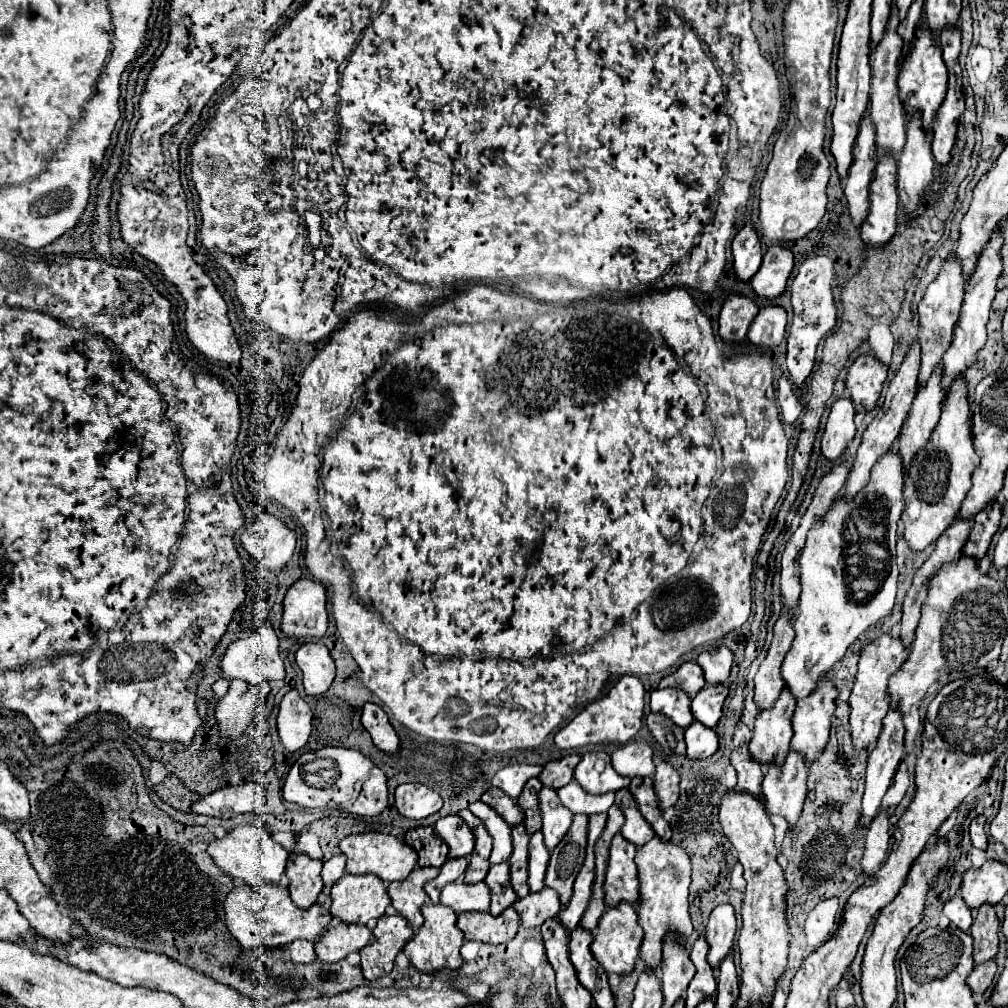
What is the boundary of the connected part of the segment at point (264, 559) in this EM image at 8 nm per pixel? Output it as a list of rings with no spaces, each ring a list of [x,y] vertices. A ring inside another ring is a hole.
[[[264,514],[242,534],[242,546],[262,568],[280,572],[294,554],[296,534],[278,518]]]

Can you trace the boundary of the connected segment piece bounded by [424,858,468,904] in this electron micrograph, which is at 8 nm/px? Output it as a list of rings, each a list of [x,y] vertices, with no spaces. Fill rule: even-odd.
[[[454,858],[454,860],[444,862],[444,866],[440,868],[440,874],[438,874],[432,882],[428,882],[428,884],[424,886],[424,892],[430,896],[430,900],[432,900],[434,904],[438,902],[440,890],[442,890],[446,884],[450,884],[450,882],[458,880],[460,876],[464,876],[466,866],[468,866],[468,860],[466,860],[466,858]]]

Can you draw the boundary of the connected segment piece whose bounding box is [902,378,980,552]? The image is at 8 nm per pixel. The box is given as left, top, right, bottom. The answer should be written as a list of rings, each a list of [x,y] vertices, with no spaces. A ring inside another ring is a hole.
[[[956,378],[948,388],[942,416],[938,426],[932,430],[932,438],[928,440],[926,448],[914,454],[912,464],[904,474],[904,540],[912,552],[924,550],[926,546],[934,544],[936,538],[958,518],[960,504],[966,492],[972,486],[972,470],[978,464],[978,456],[972,450],[972,422],[970,422],[970,408],[968,408],[968,390],[966,380]]]

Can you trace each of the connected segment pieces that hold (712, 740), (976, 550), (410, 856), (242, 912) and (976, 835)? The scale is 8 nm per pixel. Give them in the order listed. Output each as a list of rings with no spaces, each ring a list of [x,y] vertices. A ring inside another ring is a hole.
[[[692,722],[686,728],[684,736],[686,736],[686,746],[688,746],[686,756],[690,760],[708,758],[718,750],[718,736],[716,736],[714,728],[702,726],[700,722]]]
[[[994,500],[982,512],[978,512],[974,516],[974,528],[970,532],[970,538],[968,538],[962,554],[968,554],[968,556],[980,560],[986,554],[990,540],[992,540],[994,532],[998,530],[998,524],[1000,524],[1000,504]]]
[[[364,832],[364,834],[346,836],[340,842],[340,850],[348,858],[348,864],[346,864],[348,874],[376,874],[378,878],[382,878],[384,884],[408,878],[408,874],[414,870],[418,860],[416,852],[404,840],[398,840],[390,834],[380,834],[380,832]]]
[[[244,884],[236,886],[226,902],[224,902],[224,922],[230,934],[244,948],[282,948],[294,940],[316,940],[322,936],[326,926],[330,924],[330,912],[320,904],[310,906],[308,910],[300,910],[292,904],[290,894],[282,886],[264,886],[260,890]]]
[[[980,814],[970,824],[970,840],[972,840],[972,846],[976,846],[980,850],[986,850],[986,842],[988,842],[986,840],[986,834],[984,834],[984,822],[986,822],[986,818]]]

